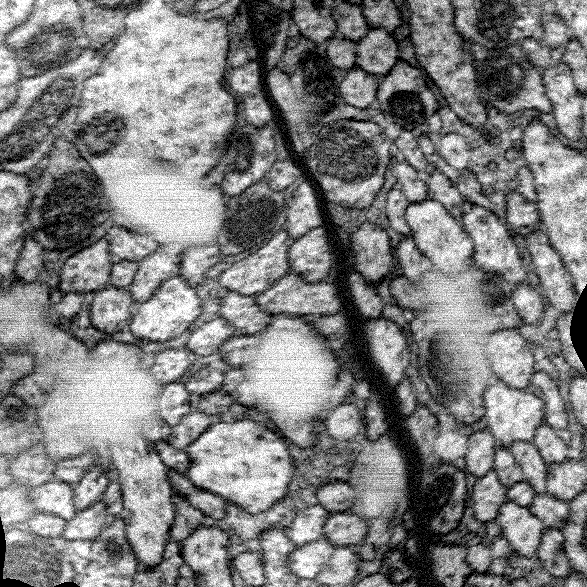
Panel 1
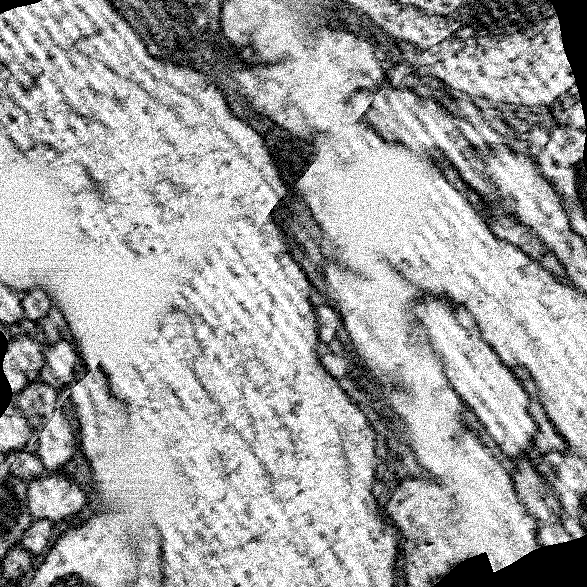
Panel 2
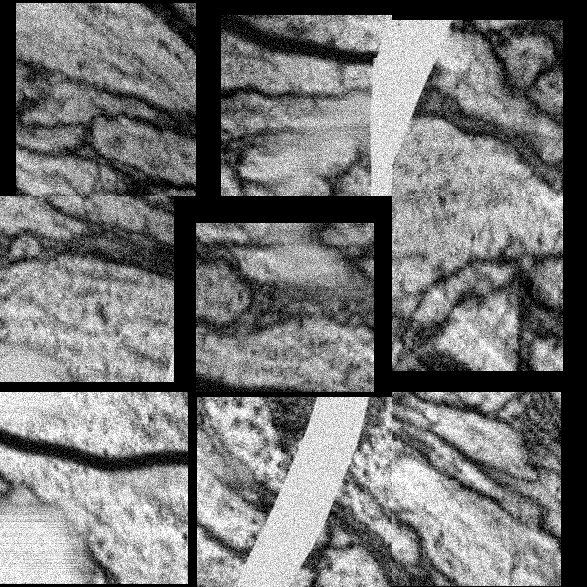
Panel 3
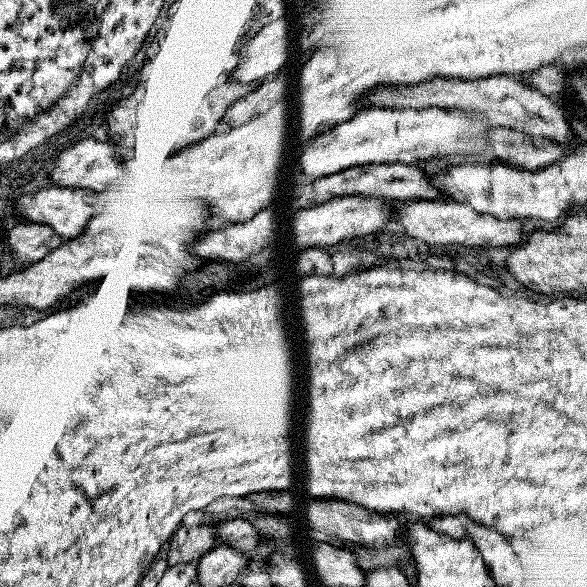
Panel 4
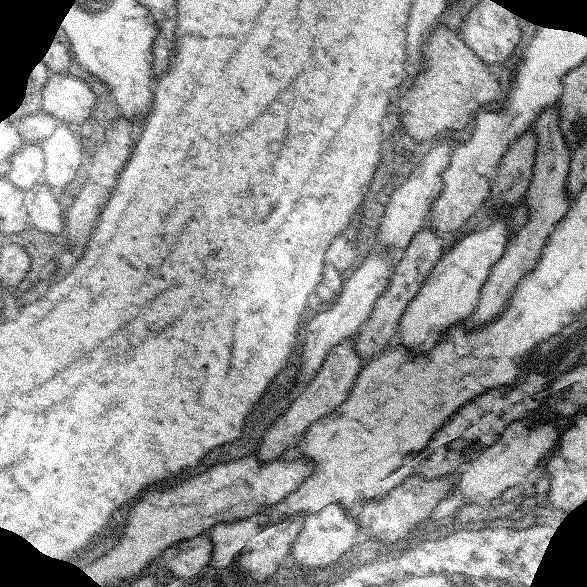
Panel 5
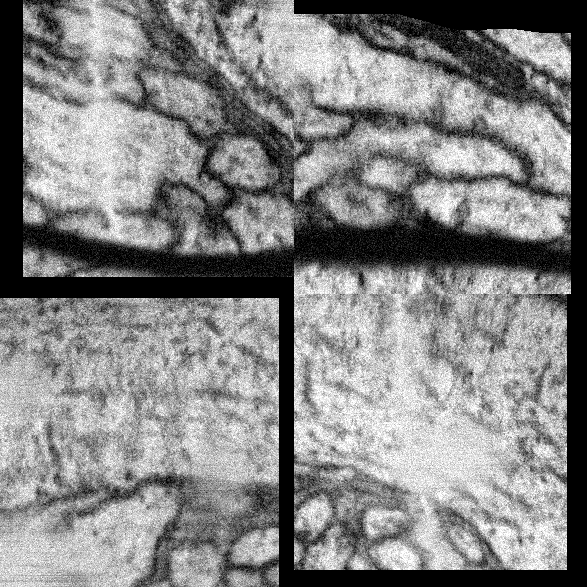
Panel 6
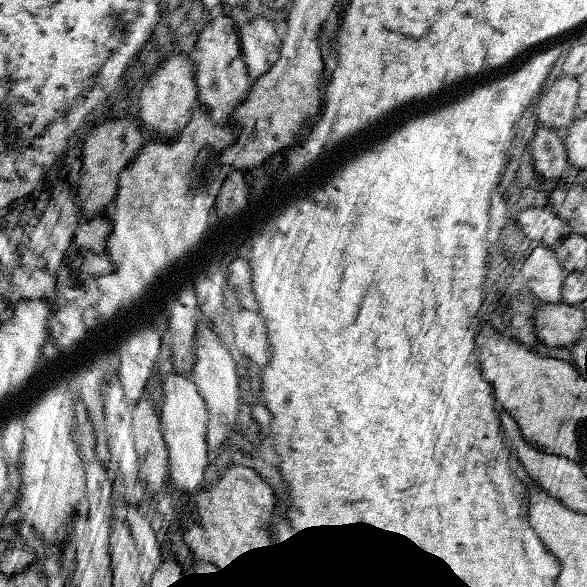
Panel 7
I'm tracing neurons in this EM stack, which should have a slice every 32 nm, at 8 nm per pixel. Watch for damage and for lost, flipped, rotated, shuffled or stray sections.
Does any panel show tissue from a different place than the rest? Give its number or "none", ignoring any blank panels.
1

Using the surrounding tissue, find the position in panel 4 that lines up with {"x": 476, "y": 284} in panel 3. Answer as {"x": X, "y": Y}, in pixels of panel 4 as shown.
{"x": 460, "y": 532}

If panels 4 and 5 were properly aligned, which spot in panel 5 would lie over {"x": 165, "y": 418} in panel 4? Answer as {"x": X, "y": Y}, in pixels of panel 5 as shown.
{"x": 87, "y": 418}

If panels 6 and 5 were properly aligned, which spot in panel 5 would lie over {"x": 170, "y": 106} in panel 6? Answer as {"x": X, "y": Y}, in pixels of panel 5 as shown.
{"x": 399, "y": 498}

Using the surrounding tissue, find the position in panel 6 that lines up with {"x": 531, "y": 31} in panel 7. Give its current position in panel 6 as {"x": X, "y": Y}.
{"x": 525, "y": 477}

